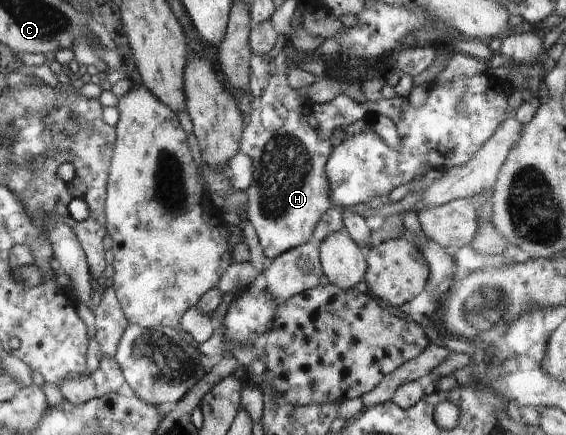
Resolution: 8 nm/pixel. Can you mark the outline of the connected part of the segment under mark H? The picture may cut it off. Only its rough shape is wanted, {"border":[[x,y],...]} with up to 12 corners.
{"border":[[286,64],[246,120],[250,220],[268,260],[312,241],[334,147]]}

